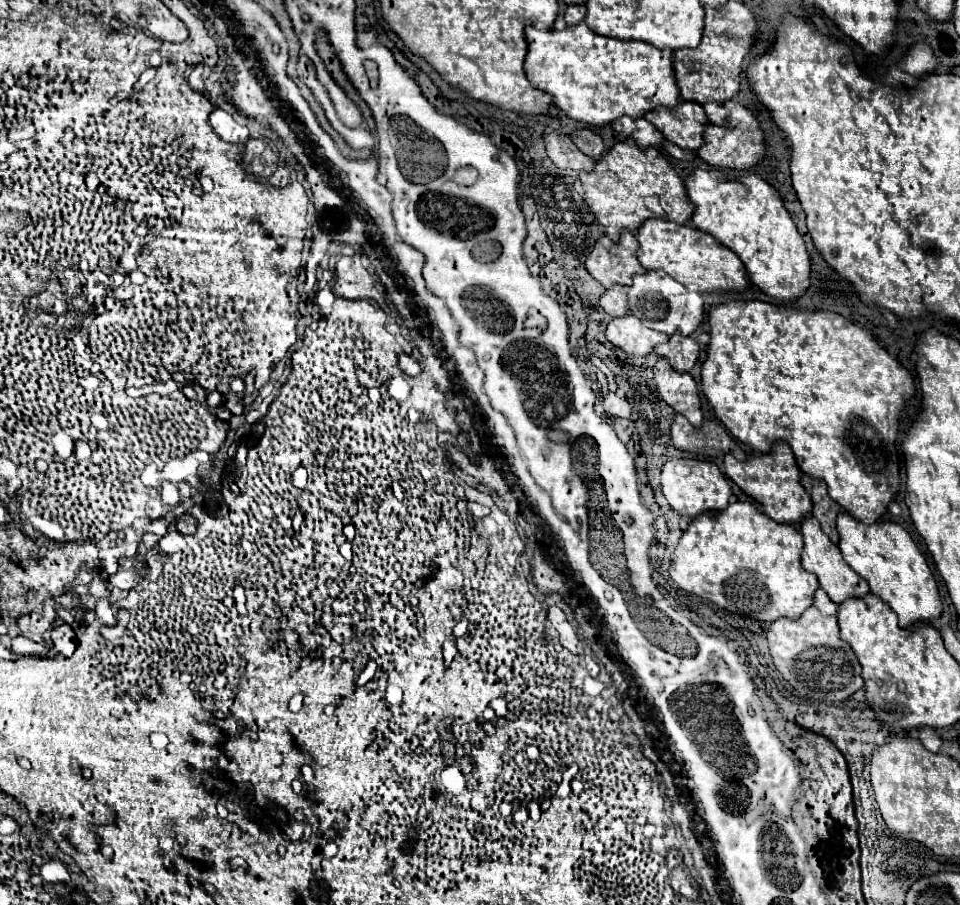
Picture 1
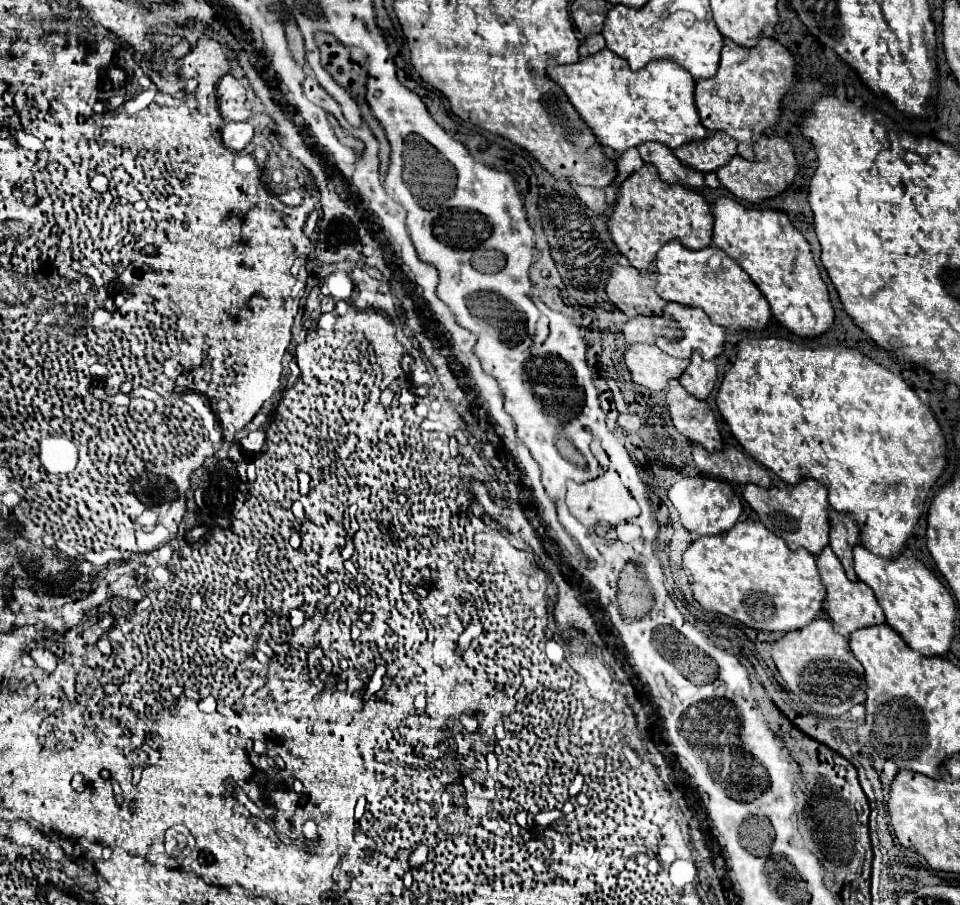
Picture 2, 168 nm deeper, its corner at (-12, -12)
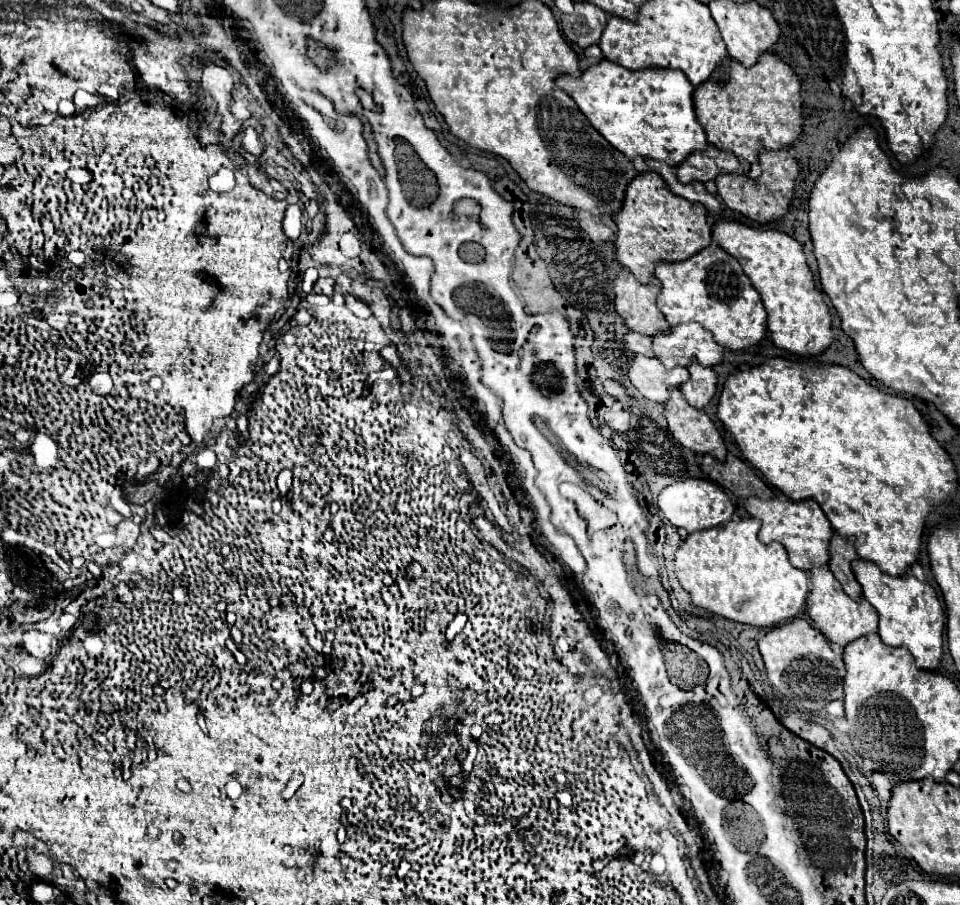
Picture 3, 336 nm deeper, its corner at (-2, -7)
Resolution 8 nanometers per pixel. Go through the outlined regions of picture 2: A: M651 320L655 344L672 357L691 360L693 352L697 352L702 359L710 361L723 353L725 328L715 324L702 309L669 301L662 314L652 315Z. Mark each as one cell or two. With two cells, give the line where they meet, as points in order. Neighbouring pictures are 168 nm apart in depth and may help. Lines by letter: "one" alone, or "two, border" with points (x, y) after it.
A: one

